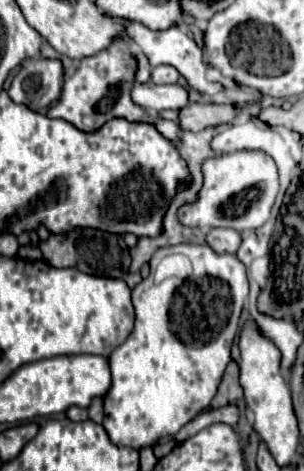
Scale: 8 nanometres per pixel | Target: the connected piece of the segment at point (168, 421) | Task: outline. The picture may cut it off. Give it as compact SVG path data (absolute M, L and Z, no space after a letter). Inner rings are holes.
M177 245L163 247L151 259L151 275L133 289L135 327L111 355L113 385L103 397L105 419L103 427L117 447L131 447L135 451L153 447L161 437L175 435L197 413L209 407L215 397L217 385L231 361L231 345L239 331L239 317L249 293L245 265L231 253L215 253L209 245ZM171 253L187 255L193 261L193 275L189 279L167 279L159 285L153 283L157 263Z

